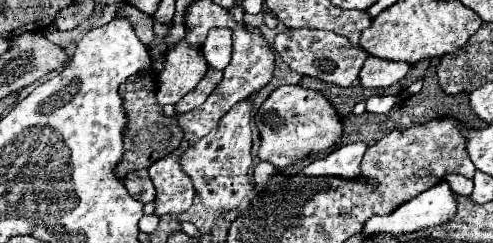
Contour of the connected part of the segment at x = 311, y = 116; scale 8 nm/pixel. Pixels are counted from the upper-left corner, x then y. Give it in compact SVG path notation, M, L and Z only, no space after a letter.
M281 85L277 87L255 115L255 123L261 135L261 145L257 157L269 161L279 169L285 169L307 155L327 151L333 147L343 131L341 119L337 117L333 105L319 93L303 89L301 85Z

